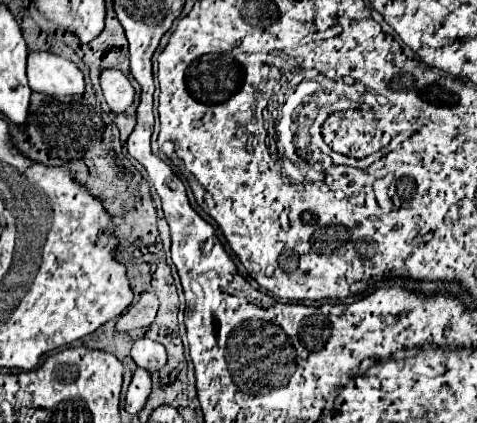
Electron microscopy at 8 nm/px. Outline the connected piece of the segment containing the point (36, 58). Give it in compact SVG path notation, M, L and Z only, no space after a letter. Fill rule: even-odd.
M29 51L27 79L33 91L47 95L75 95L85 89L79 67L69 59L47 51Z

